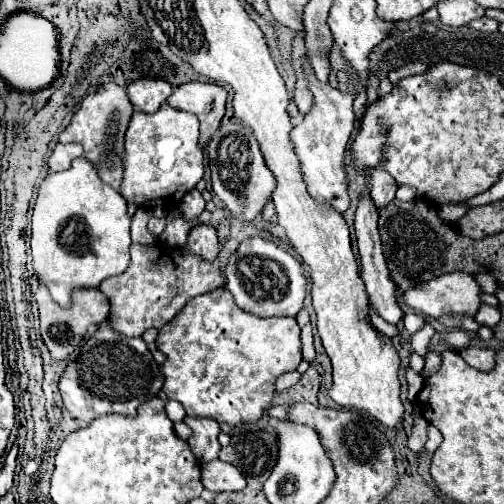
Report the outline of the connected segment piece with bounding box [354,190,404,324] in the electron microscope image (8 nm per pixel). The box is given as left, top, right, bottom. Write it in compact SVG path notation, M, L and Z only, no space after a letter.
M368 190L360 196L358 204L356 204L356 222L354 222L354 232L358 238L358 250L360 250L360 258L362 258L362 280L366 284L368 296L370 296L370 306L378 312L380 318L384 318L388 324L398 324L404 316L404 312L400 310L398 302L396 302L396 286L388 276L388 268L386 268L386 260L382 256L382 244L380 244L380 234L378 234L378 208L372 202L372 198L368 196Z

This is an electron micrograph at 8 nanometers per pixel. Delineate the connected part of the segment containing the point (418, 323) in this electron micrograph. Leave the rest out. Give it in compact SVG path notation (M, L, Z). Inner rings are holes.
M406 314L404 316L404 326L411 334L418 332L424 324L426 324L426 320L422 314Z

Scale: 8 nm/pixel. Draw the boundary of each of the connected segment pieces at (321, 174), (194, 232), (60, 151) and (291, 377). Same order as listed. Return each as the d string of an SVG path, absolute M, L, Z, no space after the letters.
M306 56L304 60L304 70L310 82L310 90L314 94L314 108L304 116L302 124L294 126L290 138L294 144L294 152L300 160L300 170L304 174L304 180L308 184L308 192L318 204L330 204L334 210L340 214L346 212L350 206L348 198L348 178L344 170L344 150L350 140L350 132L354 130L354 112L352 112L352 94L344 94L332 86L324 86L312 76L312 70L308 68Z
M198 224L188 234L188 248L196 252L196 256L204 256L206 260L216 260L220 252L220 242L216 230L210 224Z
M56 144L50 160L48 160L48 166L50 166L50 172L60 172L60 170L68 170L70 162L74 158L80 158L84 152L82 152L82 146L80 144Z
M288 372L288 374L282 374L282 376L276 380L276 390L282 392L282 390L294 386L298 380L300 380L300 372Z

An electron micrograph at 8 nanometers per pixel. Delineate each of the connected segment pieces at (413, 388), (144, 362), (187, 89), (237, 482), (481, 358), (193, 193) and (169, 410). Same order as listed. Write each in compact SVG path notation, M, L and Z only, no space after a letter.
M408 368L408 372L406 372L406 380L408 380L408 386L410 386L410 390L408 390L408 400L414 400L414 398L418 396L418 392L422 390L424 380L422 380L420 374L412 372L410 368Z
M102 322L98 332L82 342L80 356L70 360L64 368L58 380L58 390L72 418L88 424L104 414L136 416L136 408L142 402L158 396L162 384L164 376L160 374L160 366L152 360L144 340L124 338L122 334L112 332L106 322Z
M188 82L188 84L180 84L170 94L168 104L176 110L186 110L198 116L200 146L204 148L212 138L212 134L220 128L224 106L226 106L226 90L216 84Z
M210 460L202 464L202 484L206 490L212 492L226 492L226 490L240 490L246 486L246 478L244 474L230 462L222 462L222 460Z
M464 348L460 350L460 356L472 366L482 372L488 372L494 366L494 350L488 348Z
M192 188L190 192L186 192L184 198L180 200L180 208L184 212L184 218L196 218L196 216L200 216L204 212L204 204L206 202L204 202L200 190Z
M168 400L168 402L166 402L166 414L168 414L168 418L170 418L172 422L182 422L182 420L184 420L184 416L186 416L184 408L182 408L180 404L172 402L172 400Z

